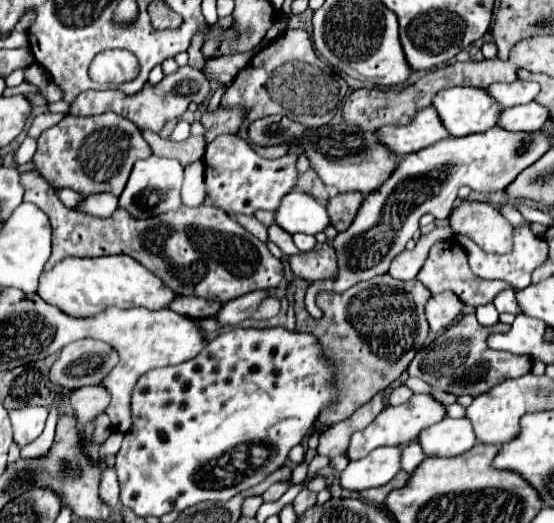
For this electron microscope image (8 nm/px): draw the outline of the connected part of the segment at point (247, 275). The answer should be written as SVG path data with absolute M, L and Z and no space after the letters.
M24 172L22 184L26 188L24 200L36 204L52 220L52 256L46 268L52 268L66 256L128 254L154 272L174 294L198 296L222 304L254 290L278 288L284 278L282 262L270 254L266 244L246 232L232 216L210 204L198 208L182 206L178 212L166 212L150 220L138 220L124 208L116 208L108 218L98 218L66 208L42 176Z

